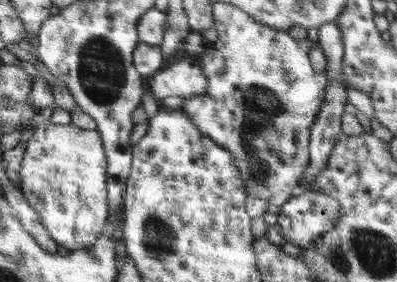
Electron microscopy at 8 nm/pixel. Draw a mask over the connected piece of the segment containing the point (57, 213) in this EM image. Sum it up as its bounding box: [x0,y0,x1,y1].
[17,119,109,251]

